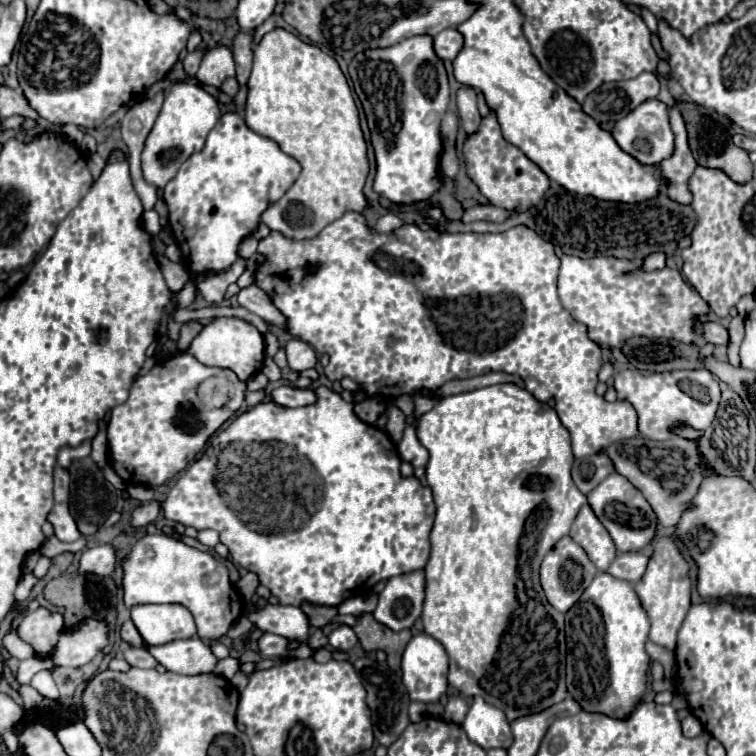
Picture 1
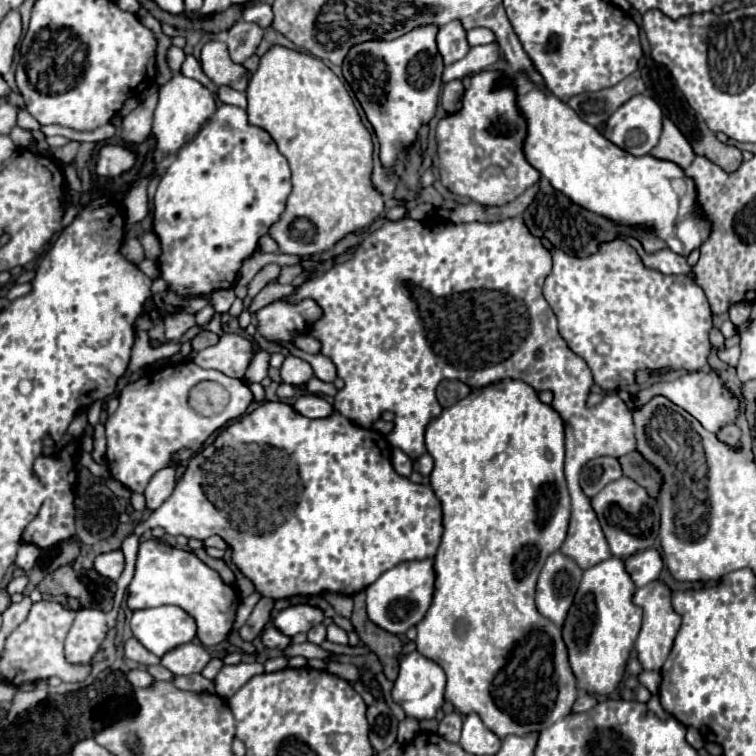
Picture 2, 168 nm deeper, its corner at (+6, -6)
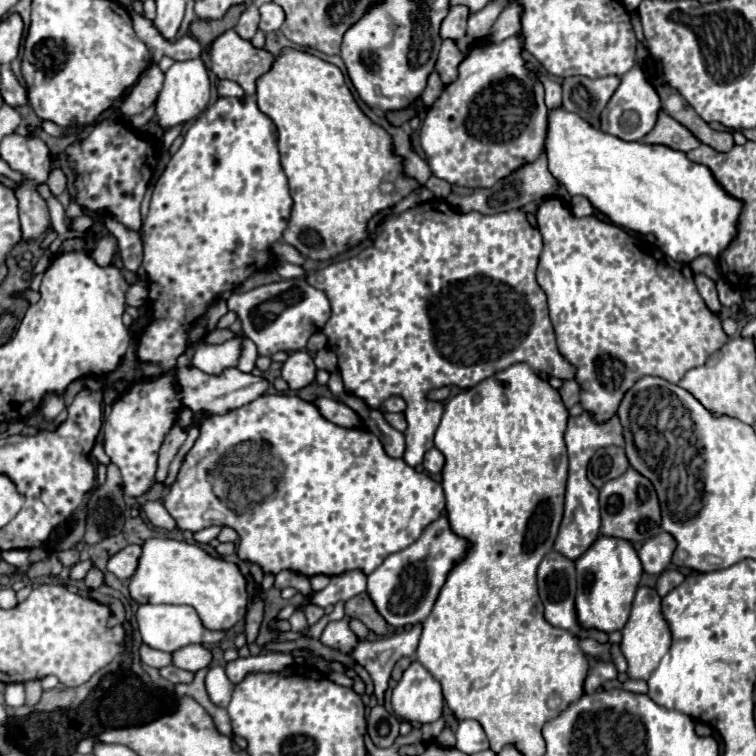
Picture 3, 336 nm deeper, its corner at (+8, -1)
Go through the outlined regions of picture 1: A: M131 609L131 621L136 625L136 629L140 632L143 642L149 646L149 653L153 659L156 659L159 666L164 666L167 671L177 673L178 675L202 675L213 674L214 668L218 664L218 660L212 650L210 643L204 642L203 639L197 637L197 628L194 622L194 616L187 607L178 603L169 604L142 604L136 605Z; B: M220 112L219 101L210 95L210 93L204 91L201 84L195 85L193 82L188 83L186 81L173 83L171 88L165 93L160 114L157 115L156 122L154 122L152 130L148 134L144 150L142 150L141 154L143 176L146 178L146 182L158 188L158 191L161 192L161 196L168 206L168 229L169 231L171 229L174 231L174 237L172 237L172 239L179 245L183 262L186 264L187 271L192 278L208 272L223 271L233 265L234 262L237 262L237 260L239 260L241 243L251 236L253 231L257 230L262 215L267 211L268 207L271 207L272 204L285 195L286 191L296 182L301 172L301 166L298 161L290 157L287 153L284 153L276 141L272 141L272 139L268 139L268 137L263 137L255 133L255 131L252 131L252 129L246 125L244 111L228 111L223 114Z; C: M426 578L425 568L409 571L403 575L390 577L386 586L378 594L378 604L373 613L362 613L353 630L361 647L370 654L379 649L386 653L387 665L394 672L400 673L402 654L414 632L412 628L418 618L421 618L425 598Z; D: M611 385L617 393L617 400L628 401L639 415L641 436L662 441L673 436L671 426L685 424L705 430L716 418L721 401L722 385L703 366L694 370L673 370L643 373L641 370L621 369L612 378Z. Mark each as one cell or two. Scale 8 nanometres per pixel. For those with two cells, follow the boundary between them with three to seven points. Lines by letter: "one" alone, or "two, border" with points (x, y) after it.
A: two, border (196, 636), (177, 638), (163, 644), (149, 646)
B: two, border (221, 114), (208, 131), (200, 149), (192, 152), (180, 164), (161, 191)
C: two, border (373, 613), (377, 620), (393, 630), (411, 629)
D: one

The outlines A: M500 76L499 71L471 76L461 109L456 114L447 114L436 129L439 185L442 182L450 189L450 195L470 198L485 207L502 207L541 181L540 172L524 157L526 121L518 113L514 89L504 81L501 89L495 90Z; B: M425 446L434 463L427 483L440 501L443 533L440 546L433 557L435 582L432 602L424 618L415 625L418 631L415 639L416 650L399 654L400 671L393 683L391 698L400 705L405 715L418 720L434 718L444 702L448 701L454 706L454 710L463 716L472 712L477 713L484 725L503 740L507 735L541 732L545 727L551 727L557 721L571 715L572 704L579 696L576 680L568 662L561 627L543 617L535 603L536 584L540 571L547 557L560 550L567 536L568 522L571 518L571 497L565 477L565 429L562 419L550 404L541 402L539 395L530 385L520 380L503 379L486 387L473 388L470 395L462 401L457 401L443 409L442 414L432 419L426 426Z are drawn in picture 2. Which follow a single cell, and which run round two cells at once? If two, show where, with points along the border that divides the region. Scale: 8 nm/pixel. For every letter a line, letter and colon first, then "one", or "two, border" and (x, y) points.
A: one
B: two, border (416, 650), (431, 658), (443, 670), (445, 676), (443, 696), (446, 700)

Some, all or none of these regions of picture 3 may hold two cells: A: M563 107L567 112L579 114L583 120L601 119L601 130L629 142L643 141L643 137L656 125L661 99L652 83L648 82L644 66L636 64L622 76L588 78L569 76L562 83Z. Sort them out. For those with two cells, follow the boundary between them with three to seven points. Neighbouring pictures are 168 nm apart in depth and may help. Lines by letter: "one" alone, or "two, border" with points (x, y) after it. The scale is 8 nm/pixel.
A: two, border (619, 76), (619, 84), (609, 97), (599, 117)

